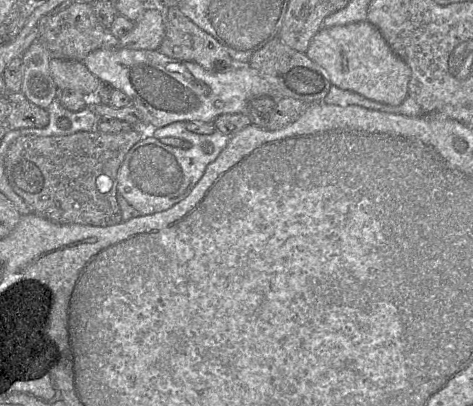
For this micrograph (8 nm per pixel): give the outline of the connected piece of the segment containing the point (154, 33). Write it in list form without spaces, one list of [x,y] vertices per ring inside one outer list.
[[[158,6],[147,8],[134,22],[130,33],[118,41],[110,41],[113,47],[131,50],[158,50],[165,36],[164,11]]]

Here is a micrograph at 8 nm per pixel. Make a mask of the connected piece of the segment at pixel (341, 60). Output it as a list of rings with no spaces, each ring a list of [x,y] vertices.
[[[370,22],[322,27],[305,53],[327,74],[332,85],[358,93],[368,99],[399,105],[408,95],[411,69]]]

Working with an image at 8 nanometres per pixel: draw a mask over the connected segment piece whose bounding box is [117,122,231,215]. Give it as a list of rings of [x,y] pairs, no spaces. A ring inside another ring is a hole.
[[[183,122],[157,128],[153,137],[139,141],[126,154],[118,171],[117,191],[141,215],[165,211],[189,195],[206,167],[219,156],[230,138],[218,130],[209,135],[193,133]],[[163,137],[180,138],[189,142],[191,147],[183,149],[164,144],[159,141]]]

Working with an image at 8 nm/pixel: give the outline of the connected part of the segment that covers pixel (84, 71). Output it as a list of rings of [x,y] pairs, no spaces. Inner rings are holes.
[[[51,58],[50,71],[59,91],[78,91],[89,99],[95,99],[100,79],[83,62]]]

